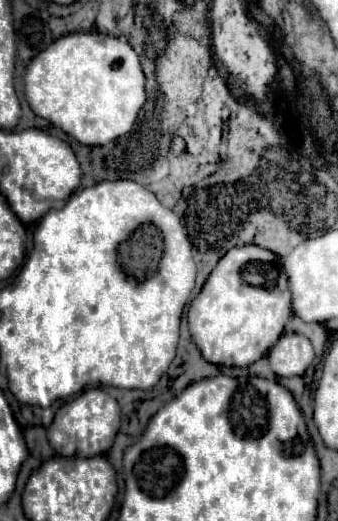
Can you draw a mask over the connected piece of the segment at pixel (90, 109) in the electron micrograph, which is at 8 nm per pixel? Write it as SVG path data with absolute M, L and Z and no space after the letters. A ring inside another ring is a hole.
M77 31L59 37L35 55L25 71L25 97L31 109L83 145L107 145L131 131L143 107L145 73L125 37Z

